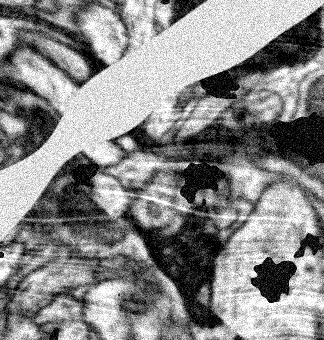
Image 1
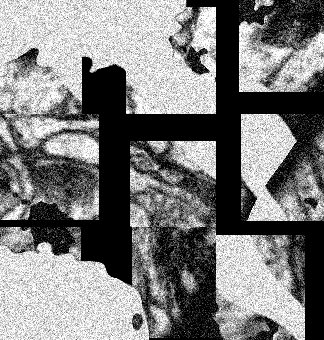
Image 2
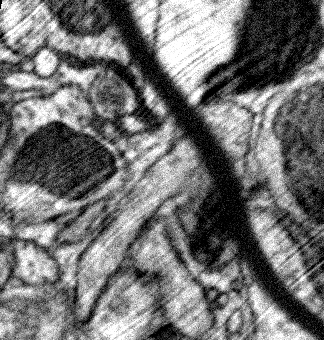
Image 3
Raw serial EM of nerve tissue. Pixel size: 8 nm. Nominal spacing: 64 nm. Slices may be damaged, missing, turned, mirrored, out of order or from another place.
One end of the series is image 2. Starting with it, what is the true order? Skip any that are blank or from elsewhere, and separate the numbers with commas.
2, 1, 3

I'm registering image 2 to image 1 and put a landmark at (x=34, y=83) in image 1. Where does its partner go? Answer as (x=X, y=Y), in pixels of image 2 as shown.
(x=59, y=150)

